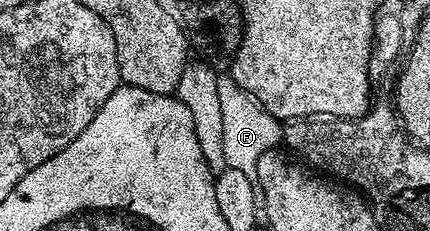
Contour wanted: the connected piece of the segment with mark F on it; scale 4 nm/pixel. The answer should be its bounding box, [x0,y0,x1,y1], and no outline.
[216,74,283,177]

